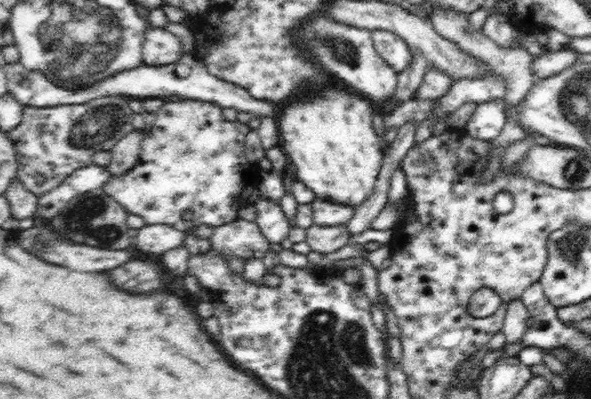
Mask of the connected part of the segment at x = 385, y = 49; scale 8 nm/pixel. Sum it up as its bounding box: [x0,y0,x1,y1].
[371,30,411,71]

